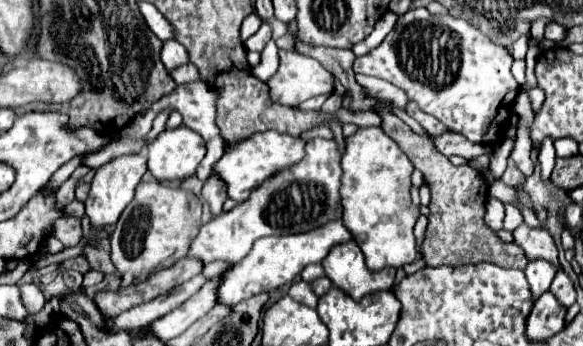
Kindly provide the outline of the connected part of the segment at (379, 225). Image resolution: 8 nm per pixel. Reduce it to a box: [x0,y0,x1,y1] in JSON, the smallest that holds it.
[342,127,420,271]

